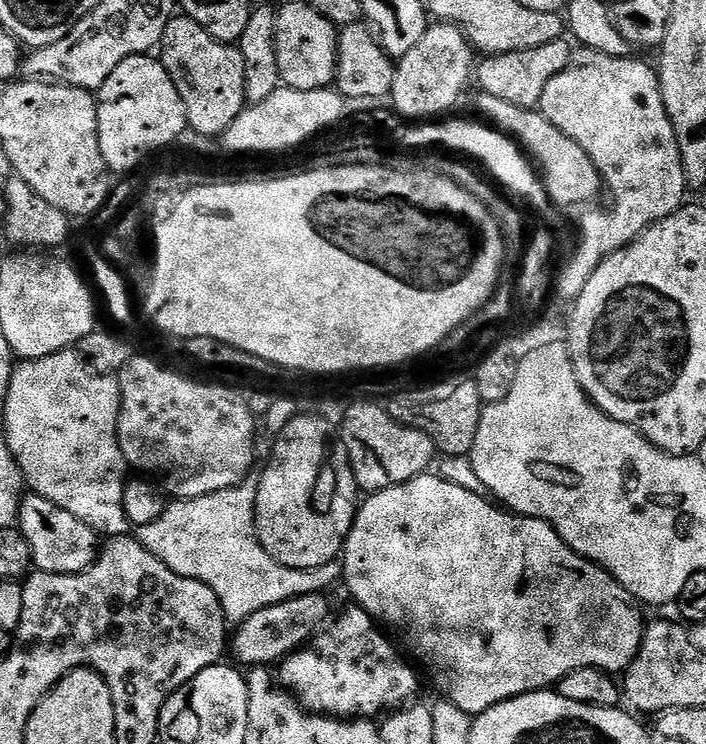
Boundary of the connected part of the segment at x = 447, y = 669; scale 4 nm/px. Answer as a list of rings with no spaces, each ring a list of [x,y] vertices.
[[[439,474],[415,476],[405,484],[396,484],[381,492],[373,492],[367,499],[365,504],[363,501],[359,505],[356,520],[352,523],[348,540],[344,544],[342,584],[348,587],[349,594],[356,599],[353,601],[369,612],[377,624],[385,629],[393,628],[396,632],[404,632],[404,640],[412,651],[411,659],[424,663],[429,678],[440,691],[439,695],[458,706],[458,710],[466,710],[468,716],[475,718],[504,700],[527,692],[551,689],[559,685],[561,678],[575,668],[600,668],[603,672],[620,674],[631,666],[632,659],[640,649],[646,627],[646,619],[640,613],[640,601],[634,599],[604,568],[570,550],[570,546],[562,542],[560,535],[545,520],[517,516],[483,495],[471,493],[470,490],[464,490],[461,486],[444,480]]]

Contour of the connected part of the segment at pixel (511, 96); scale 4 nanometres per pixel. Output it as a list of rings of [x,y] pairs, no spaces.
[[[561,38],[546,42],[546,46],[534,46],[534,50],[518,50],[481,59],[478,64],[479,91],[494,94],[494,98],[506,98],[506,102],[514,102],[519,108],[536,108],[546,86],[566,70],[573,51],[573,45]]]

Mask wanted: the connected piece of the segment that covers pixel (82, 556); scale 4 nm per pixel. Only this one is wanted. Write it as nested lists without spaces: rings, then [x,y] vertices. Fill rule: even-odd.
[[[28,494],[20,501],[18,517],[20,533],[30,542],[32,563],[39,571],[50,574],[78,574],[84,572],[96,561],[98,555],[98,534],[86,522],[78,522],[74,514],[54,506],[50,498]]]

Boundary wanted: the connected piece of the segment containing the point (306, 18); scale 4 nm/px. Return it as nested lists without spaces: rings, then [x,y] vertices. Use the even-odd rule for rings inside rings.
[[[307,2],[288,4],[276,12],[277,68],[283,87],[318,90],[329,87],[336,78],[336,25],[326,22]]]

